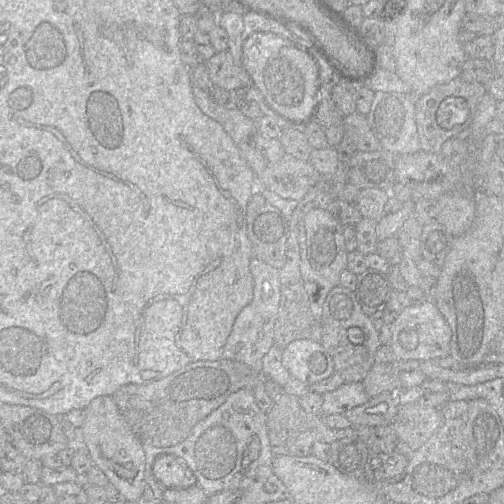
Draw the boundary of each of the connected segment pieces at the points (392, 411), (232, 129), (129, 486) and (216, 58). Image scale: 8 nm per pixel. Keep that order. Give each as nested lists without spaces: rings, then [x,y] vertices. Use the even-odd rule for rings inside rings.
[[[382,392],[369,398],[366,403],[347,410],[344,415],[352,426],[387,426],[392,424],[397,414],[397,409],[396,392]]]
[[[193,85],[193,96],[199,109],[217,121],[236,144],[251,138],[255,131],[254,121],[239,109],[226,109],[218,105],[208,92],[196,85]]]
[[[112,396],[96,397],[84,411],[85,420],[81,429],[94,465],[103,471],[125,501],[138,500],[144,491],[146,464],[142,441],[130,428]]]
[[[227,50],[215,53],[205,63],[215,87],[233,91],[254,84],[243,66],[236,65],[231,53]]]

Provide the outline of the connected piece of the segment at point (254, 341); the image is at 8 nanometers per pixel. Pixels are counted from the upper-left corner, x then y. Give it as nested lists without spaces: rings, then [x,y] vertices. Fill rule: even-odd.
[[[257,258],[249,263],[253,277],[253,298],[236,316],[231,332],[222,350],[222,358],[231,359],[262,372],[262,360],[273,344],[273,325],[280,303],[279,269]]]

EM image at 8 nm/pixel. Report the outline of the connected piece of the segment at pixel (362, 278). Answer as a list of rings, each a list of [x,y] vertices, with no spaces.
[[[368,268],[356,276],[353,293],[365,315],[381,318],[391,290],[386,273]]]

